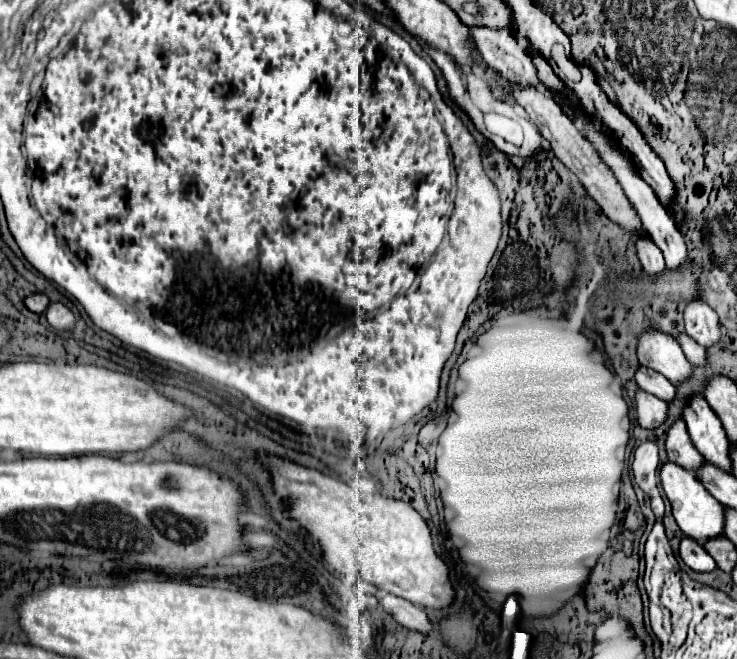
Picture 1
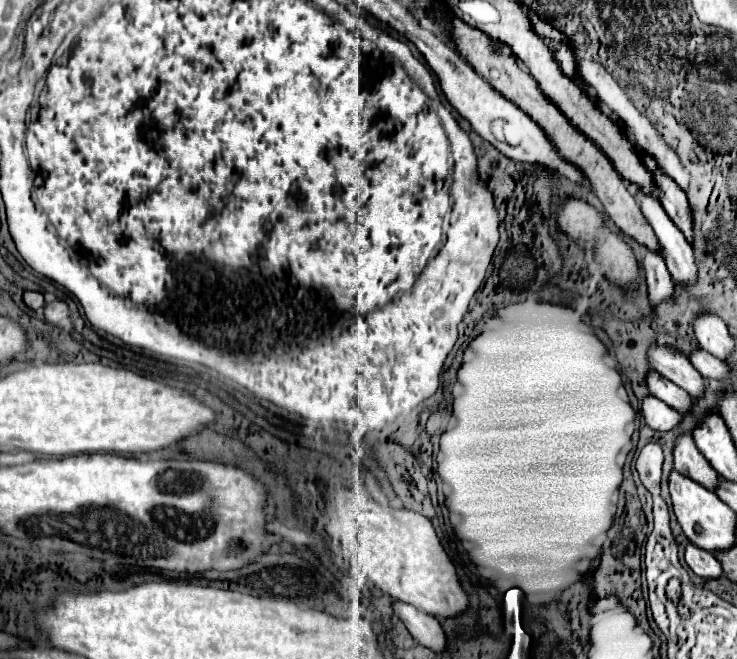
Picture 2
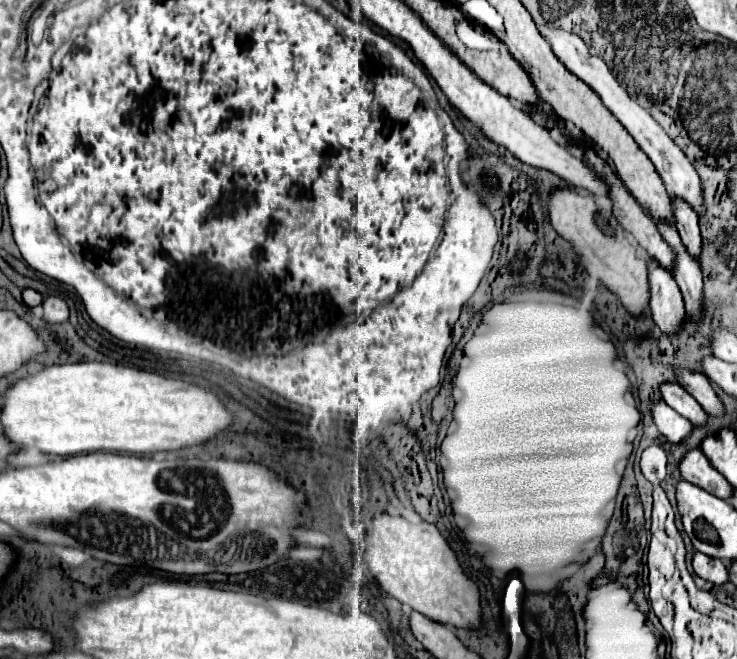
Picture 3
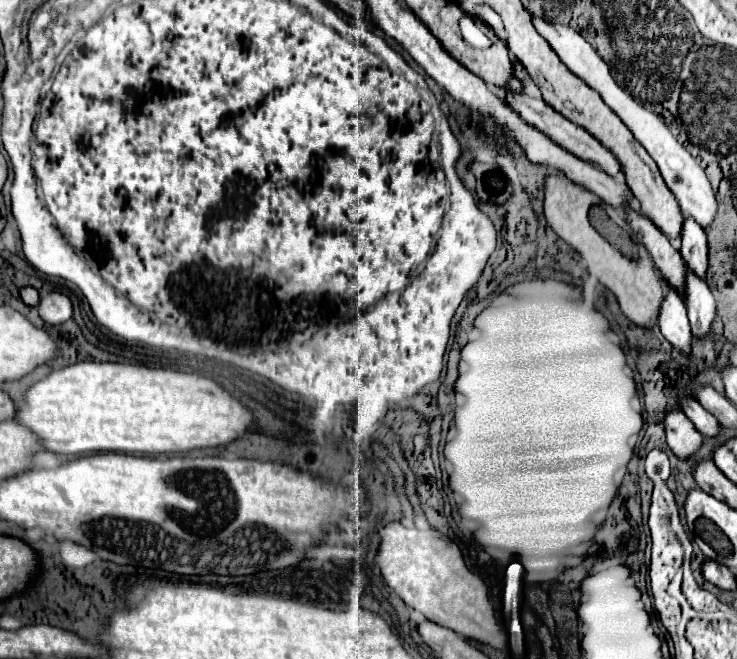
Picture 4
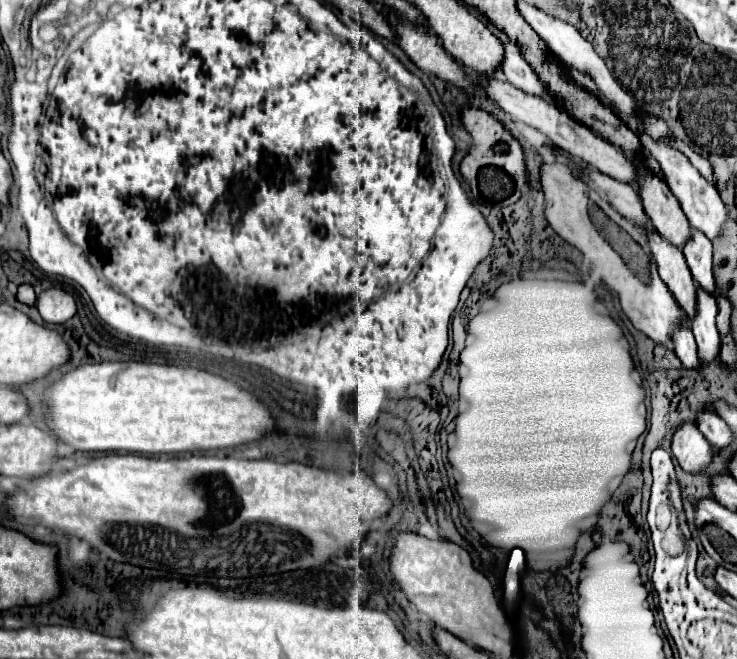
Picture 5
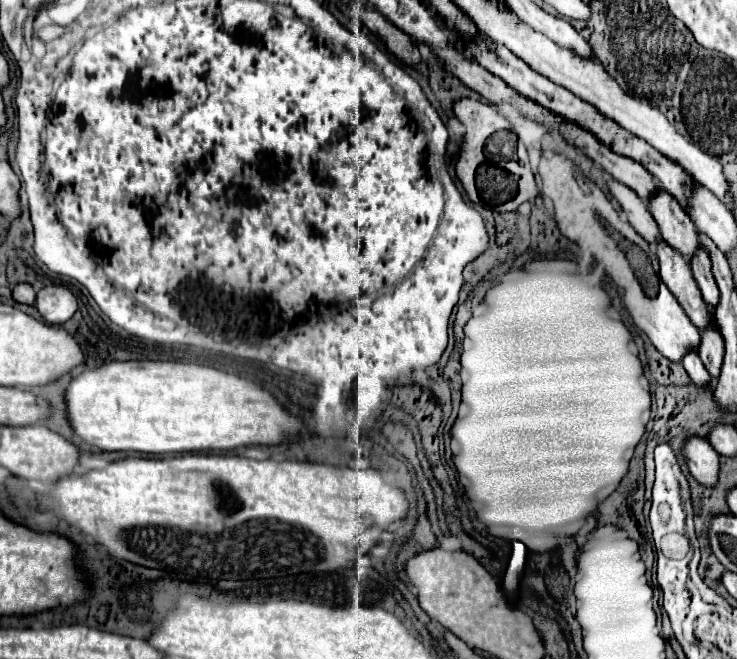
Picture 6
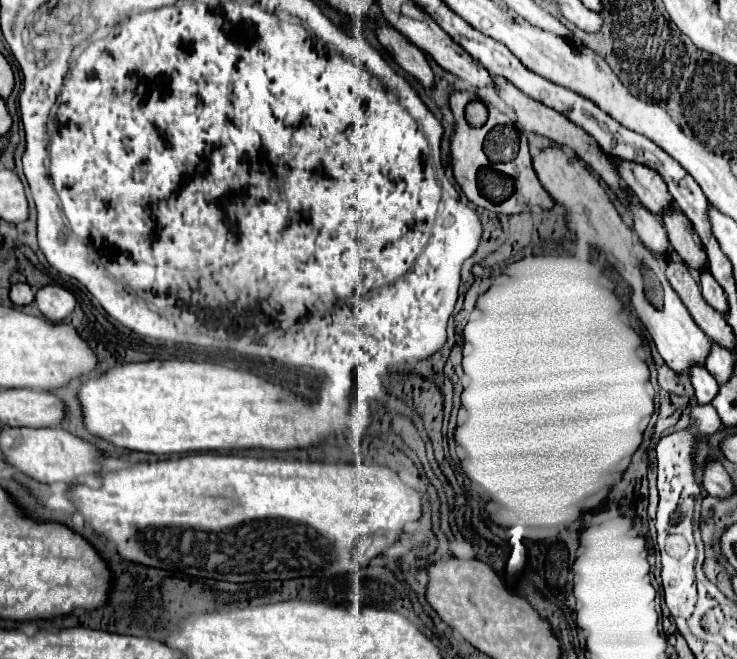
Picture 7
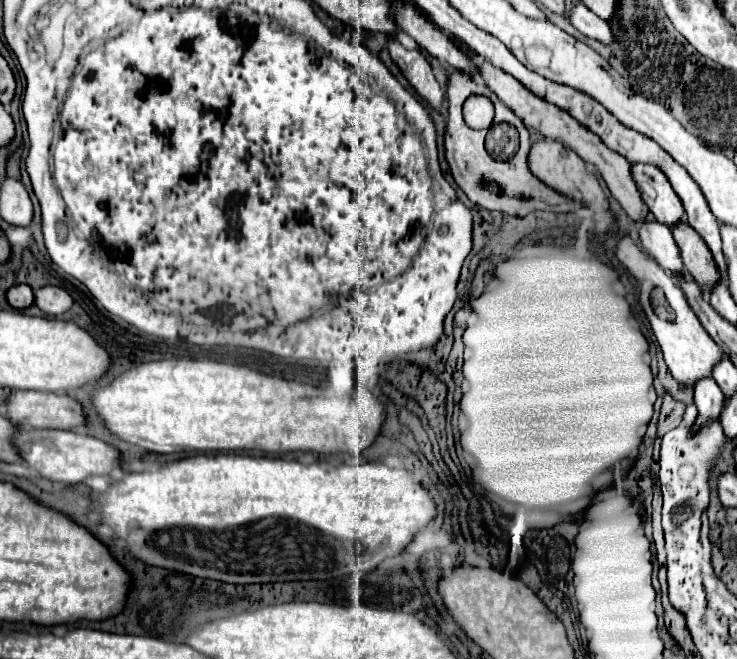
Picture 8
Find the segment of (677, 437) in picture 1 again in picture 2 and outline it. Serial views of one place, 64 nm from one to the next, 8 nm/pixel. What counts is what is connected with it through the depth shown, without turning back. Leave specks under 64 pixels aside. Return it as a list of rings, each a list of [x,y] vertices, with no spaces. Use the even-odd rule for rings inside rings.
[[[682,434],[676,440],[676,448],[674,448],[674,470],[680,472],[682,476],[688,476],[692,480],[696,480],[698,484],[702,484],[704,488],[708,488],[710,492],[716,490],[718,486],[718,472],[710,466],[710,462],[700,454],[700,450],[696,448],[694,440],[690,434]]]

